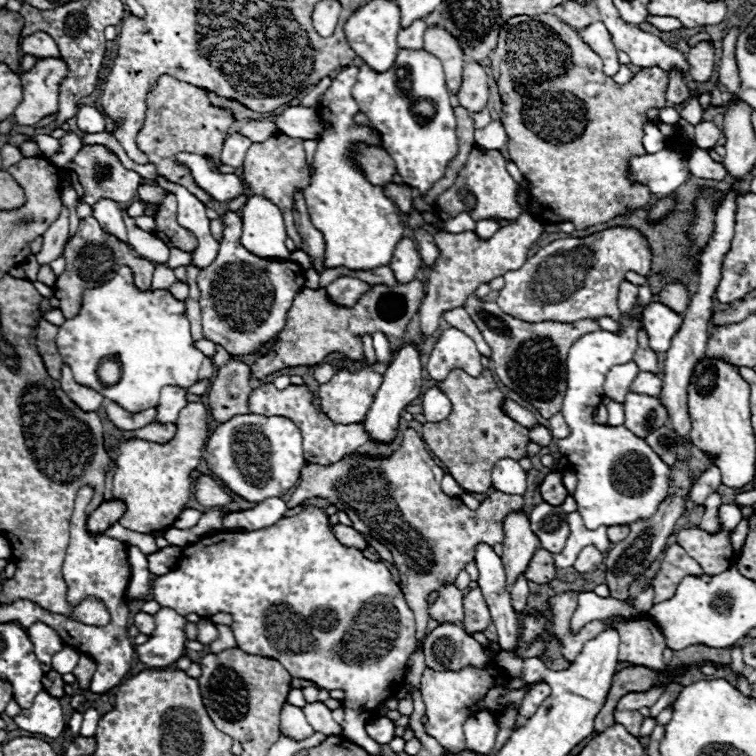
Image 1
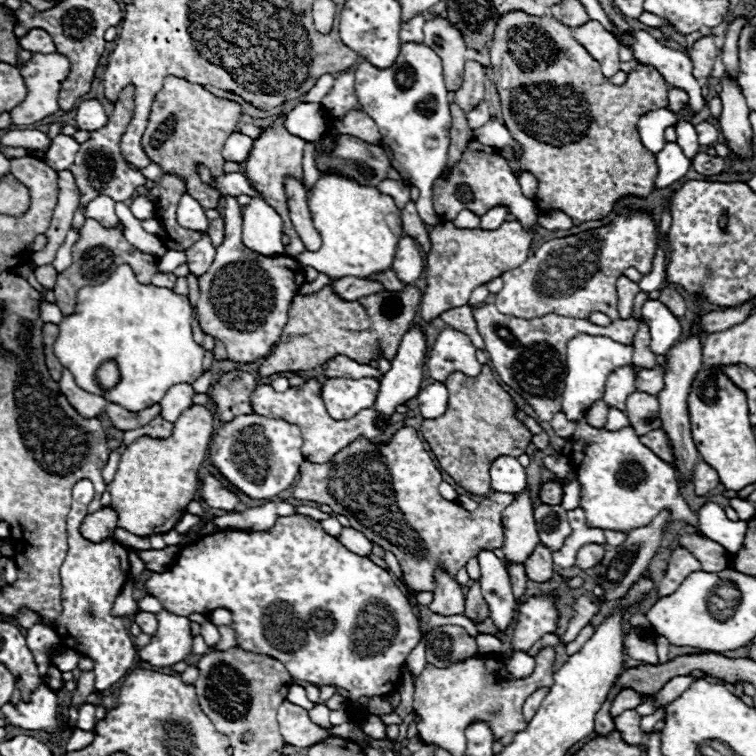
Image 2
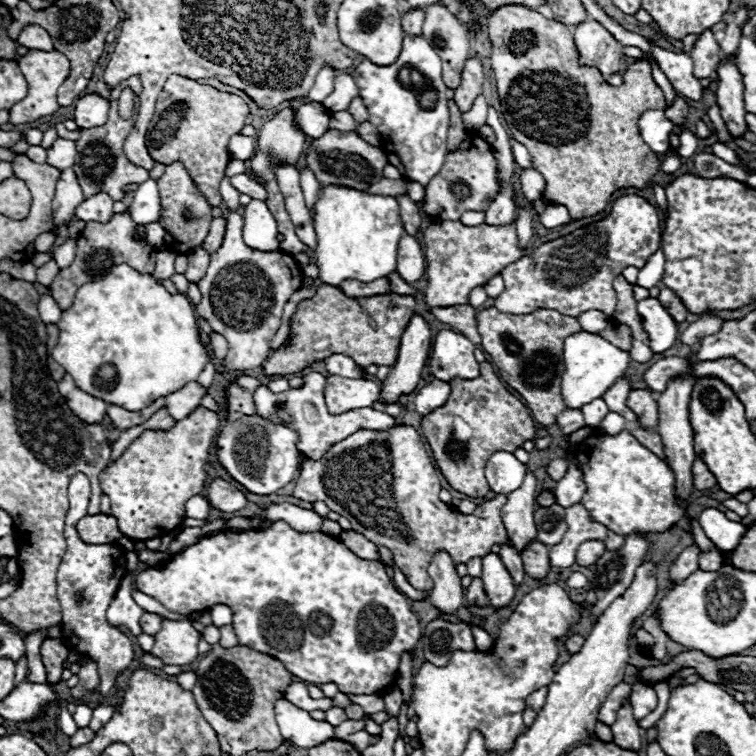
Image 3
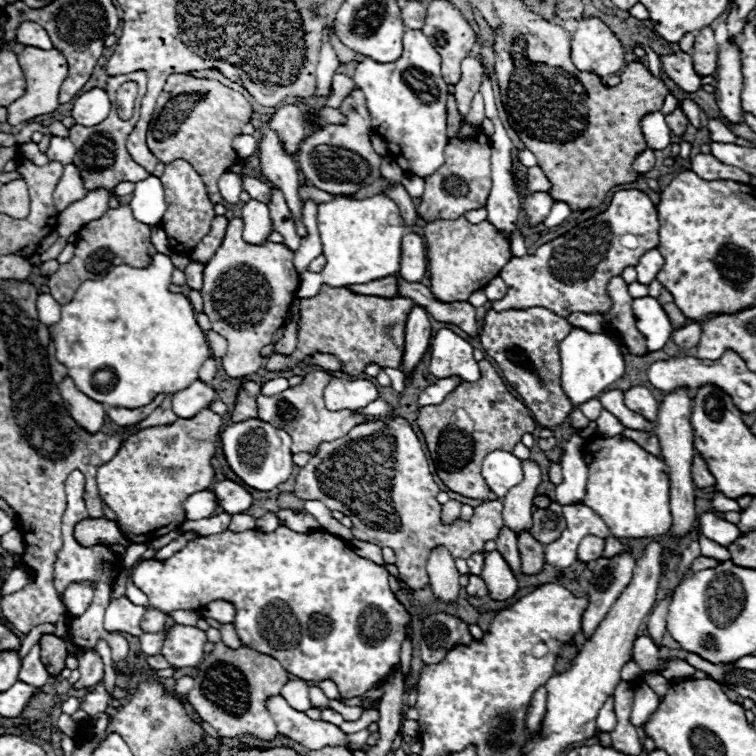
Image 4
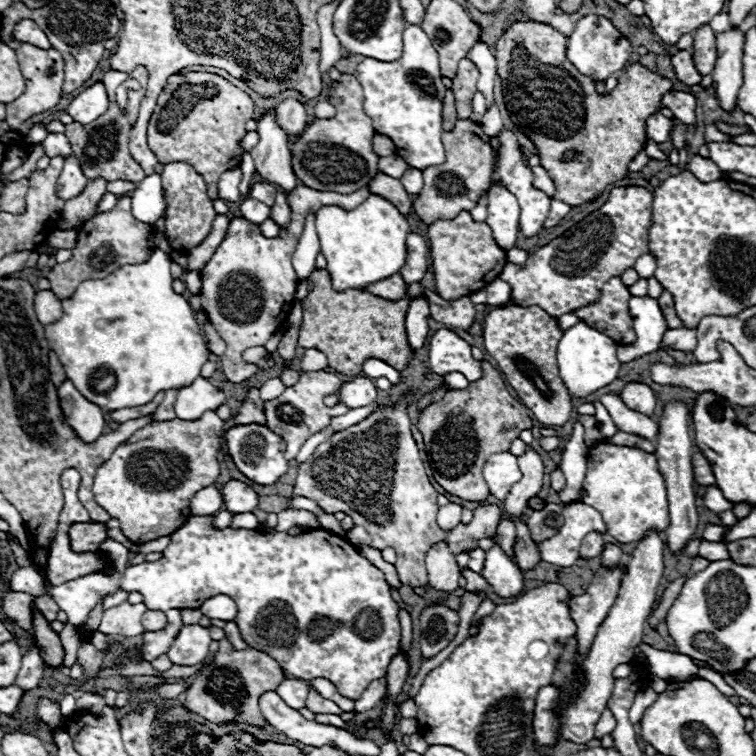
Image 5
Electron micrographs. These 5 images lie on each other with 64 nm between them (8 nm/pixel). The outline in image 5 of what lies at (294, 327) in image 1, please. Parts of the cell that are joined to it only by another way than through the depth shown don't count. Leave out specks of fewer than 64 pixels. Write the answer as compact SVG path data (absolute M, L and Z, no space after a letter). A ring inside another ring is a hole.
M314 270L310 274L310 282L314 284L314 290L302 302L304 320L298 346L304 350L316 348L324 352L334 364L334 370L346 376L358 376L366 358L378 358L396 370L404 370L410 364L412 352L404 330L404 318L410 304L408 298L394 302L364 290L338 292L330 286L326 270Z

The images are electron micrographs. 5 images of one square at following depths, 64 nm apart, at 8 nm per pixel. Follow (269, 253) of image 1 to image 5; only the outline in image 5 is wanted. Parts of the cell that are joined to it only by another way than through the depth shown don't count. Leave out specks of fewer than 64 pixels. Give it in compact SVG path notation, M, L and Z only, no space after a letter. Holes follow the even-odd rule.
M244 198L242 204L240 204L240 212L242 212L242 218L246 218L248 222L260 226L264 220L268 220L270 216L270 206L254 200L254 198Z

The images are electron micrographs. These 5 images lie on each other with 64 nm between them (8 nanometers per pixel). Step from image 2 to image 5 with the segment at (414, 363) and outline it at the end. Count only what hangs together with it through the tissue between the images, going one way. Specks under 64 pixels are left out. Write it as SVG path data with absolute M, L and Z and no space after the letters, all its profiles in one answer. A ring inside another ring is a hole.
M412 298L410 308L406 312L406 336L414 352L422 348L428 340L428 332L430 332L428 318L430 318L428 302L424 298Z

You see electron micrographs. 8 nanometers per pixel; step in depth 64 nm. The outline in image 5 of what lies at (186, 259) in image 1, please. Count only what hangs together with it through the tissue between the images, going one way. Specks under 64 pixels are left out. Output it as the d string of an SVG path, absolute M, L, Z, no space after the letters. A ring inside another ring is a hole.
M154 250L150 260L140 266L122 266L108 278L84 280L76 292L62 302L62 318L46 326L48 346L56 352L66 376L82 396L98 404L104 412L144 406L152 402L160 390L190 386L200 376L200 368L210 356L206 336L196 322L196 312L182 294L172 290L170 264L172 260L168 254ZM108 372L114 374L116 382L110 390L98 392L96 382Z

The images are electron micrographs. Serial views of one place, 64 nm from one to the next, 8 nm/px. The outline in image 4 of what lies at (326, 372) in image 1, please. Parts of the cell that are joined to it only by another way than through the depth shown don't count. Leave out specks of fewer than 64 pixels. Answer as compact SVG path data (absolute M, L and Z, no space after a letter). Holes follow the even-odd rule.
M314 354L308 360L312 364L316 364L316 366L320 366L320 368L328 370L328 372L344 372L342 362L338 358L334 358L334 356L330 356L330 354Z

